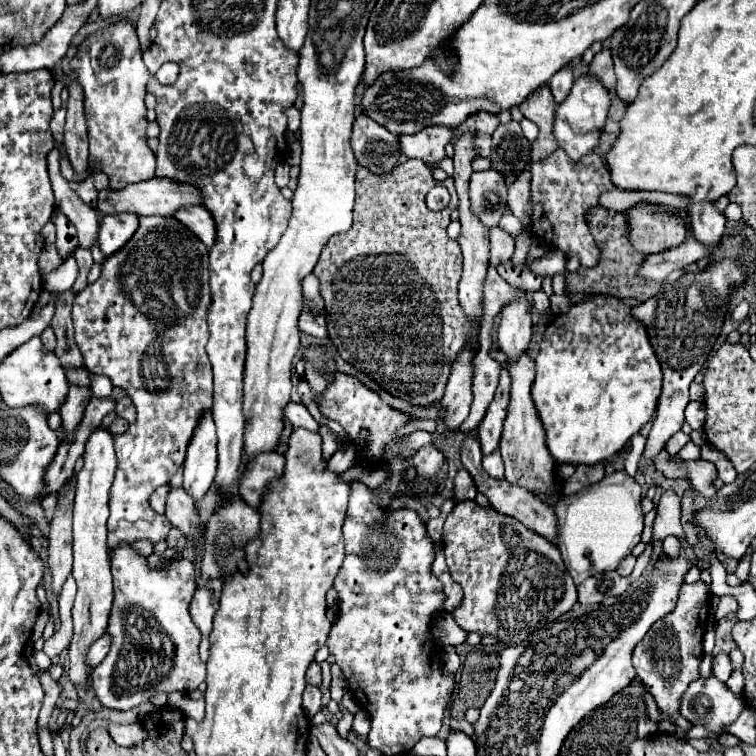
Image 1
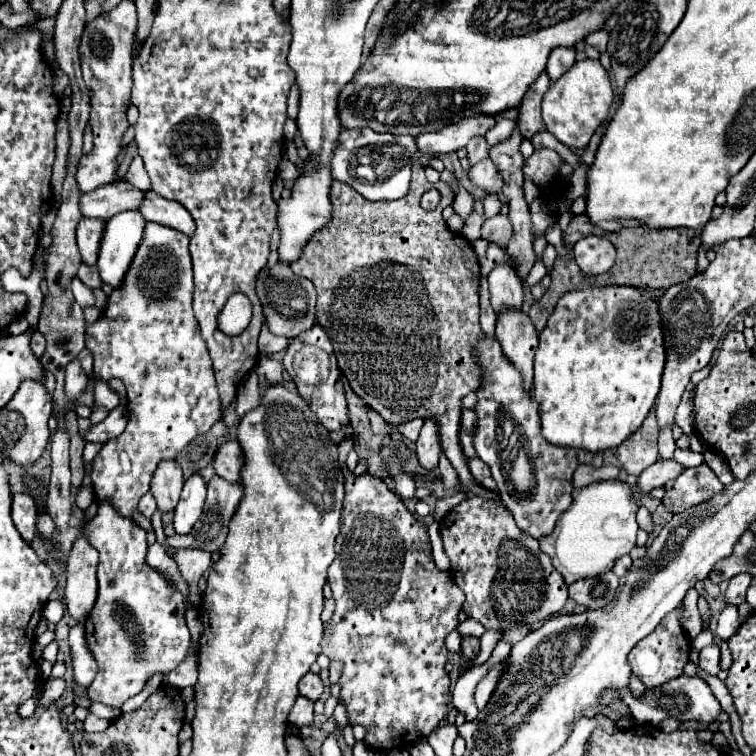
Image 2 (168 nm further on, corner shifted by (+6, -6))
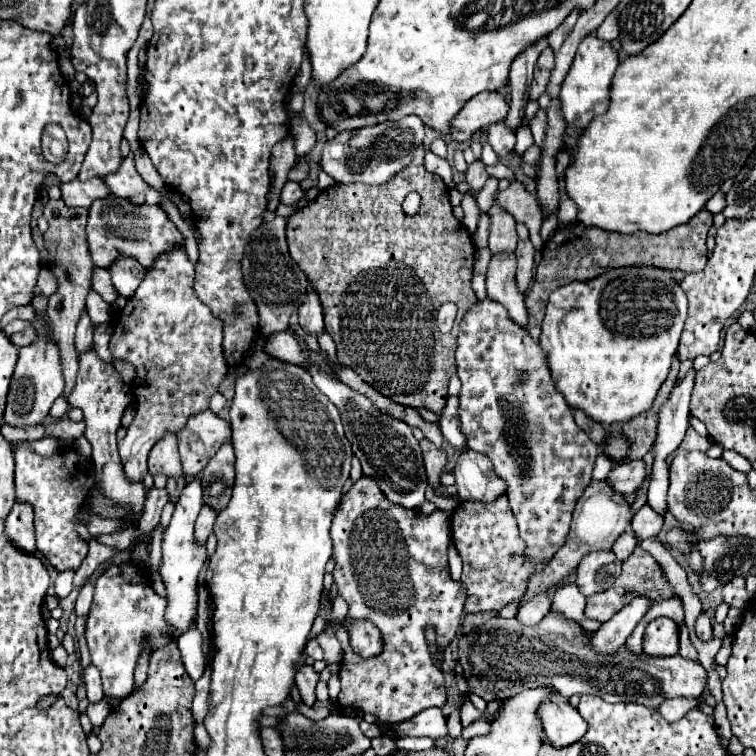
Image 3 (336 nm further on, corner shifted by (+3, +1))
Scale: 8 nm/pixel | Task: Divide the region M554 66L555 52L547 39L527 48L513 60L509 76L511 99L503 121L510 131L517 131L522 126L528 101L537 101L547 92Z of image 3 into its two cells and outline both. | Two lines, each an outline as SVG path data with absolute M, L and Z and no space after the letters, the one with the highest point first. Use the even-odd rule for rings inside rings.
M542 39L525 52L518 55L511 64L509 76L510 84L510 103L509 111L504 118L503 124L510 131L517 131L522 126L522 120L525 115L525 108L529 101L529 90L533 82L533 73L538 57L548 46L548 40Z
M547 46L538 57L533 73L533 82L529 90L529 101L537 101L541 94L547 92L551 72L555 66L555 52Z

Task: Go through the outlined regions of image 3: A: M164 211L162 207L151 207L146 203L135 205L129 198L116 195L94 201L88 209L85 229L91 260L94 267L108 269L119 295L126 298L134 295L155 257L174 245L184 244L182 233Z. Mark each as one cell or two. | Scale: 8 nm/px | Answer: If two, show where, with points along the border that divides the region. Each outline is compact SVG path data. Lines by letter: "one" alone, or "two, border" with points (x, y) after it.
A: two, border (106, 268), (120, 255), (124, 254), (131, 255), (145, 269)

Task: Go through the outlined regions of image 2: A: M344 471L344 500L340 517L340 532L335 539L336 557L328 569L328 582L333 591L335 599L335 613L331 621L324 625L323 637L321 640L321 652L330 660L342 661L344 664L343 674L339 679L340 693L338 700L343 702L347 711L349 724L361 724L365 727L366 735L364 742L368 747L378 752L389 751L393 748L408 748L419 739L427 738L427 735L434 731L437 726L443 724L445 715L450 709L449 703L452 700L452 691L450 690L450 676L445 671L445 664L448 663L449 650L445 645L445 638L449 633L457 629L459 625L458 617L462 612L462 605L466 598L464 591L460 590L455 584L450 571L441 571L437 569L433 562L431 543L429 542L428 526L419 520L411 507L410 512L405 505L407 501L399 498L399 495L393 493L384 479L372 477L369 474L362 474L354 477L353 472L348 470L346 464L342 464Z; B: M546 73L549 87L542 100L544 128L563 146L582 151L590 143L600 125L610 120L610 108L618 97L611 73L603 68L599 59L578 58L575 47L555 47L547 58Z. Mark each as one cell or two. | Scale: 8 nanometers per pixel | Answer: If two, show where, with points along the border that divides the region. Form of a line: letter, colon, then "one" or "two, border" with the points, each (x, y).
A: one
B: two, border (577, 57), (575, 62), (565, 72), (550, 82)

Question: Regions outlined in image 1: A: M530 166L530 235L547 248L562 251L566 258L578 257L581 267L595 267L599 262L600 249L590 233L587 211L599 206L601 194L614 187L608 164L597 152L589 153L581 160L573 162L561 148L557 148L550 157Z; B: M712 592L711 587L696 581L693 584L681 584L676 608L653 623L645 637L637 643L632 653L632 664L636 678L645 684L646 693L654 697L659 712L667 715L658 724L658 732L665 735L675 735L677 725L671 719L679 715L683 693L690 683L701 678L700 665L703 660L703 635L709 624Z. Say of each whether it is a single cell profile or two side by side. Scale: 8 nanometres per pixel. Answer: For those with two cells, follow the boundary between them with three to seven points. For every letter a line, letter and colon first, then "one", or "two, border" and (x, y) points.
A: one
B: one

